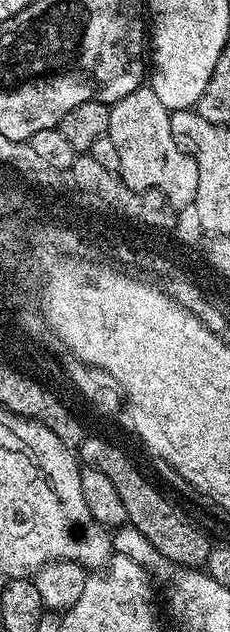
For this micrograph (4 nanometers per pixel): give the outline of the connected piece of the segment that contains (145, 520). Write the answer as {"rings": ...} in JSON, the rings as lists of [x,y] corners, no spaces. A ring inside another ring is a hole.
{"rings":[[[86,436],[79,447],[79,458],[88,469],[103,472],[103,476],[107,476],[111,484],[115,484],[115,489],[123,500],[123,508],[127,508],[128,525],[139,528],[139,532],[143,532],[143,536],[151,540],[151,544],[165,559],[174,562],[176,566],[204,567],[211,549],[208,536],[187,522],[184,516],[141,475],[140,468],[119,447],[112,446],[105,438]]]}

